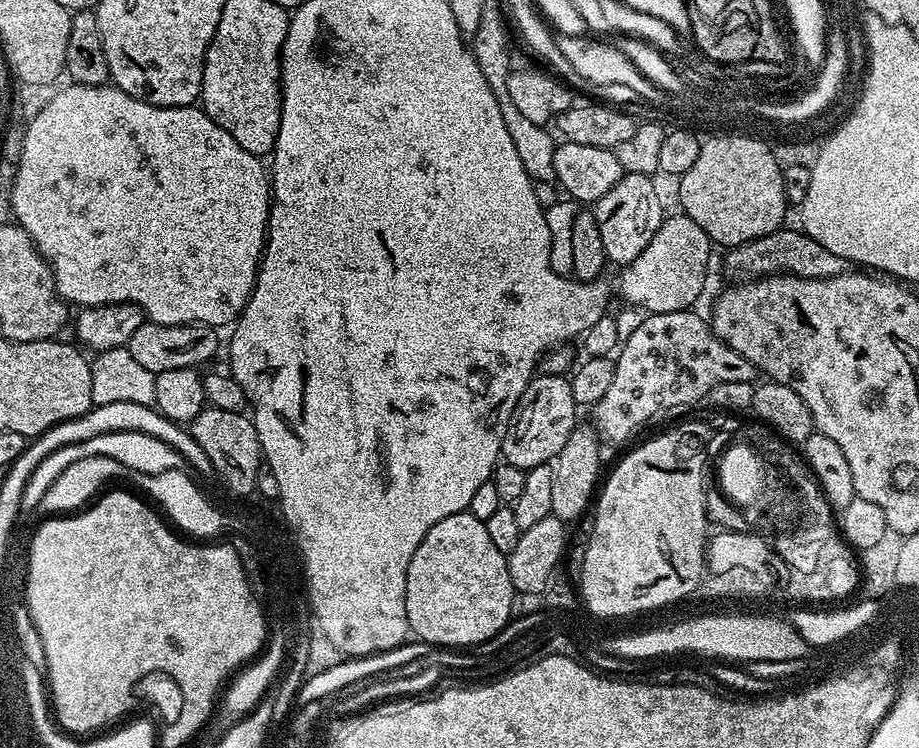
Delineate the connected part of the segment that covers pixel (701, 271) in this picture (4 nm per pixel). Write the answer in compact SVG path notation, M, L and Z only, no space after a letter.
M683 214L669 215L646 250L619 269L621 298L648 314L691 309L708 276L708 248L710 241L698 222Z

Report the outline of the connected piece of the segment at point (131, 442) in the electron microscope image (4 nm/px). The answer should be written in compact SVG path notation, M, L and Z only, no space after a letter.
M120 430L112 431L110 434L104 434L104 438L98 438L98 440L92 440L84 446L80 446L80 439L64 441L63 444L56 444L52 451L44 453L44 456L40 457L40 460L32 466L32 470L26 474L24 478L24 484L20 488L20 494L18 494L18 502L24 502L30 498L30 518L48 518L46 514L40 514L40 494L44 492L44 488L48 486L48 482L66 466L70 464L72 460L80 458L80 456L86 456L86 454L96 454L96 452L104 452L104 454L110 454L118 460L122 460L124 464L130 464L134 468L140 468L140 470L168 470L168 472L174 472L178 470L178 464L182 461L182 458L177 454L176 450L170 449L170 446L166 445L166 442L158 440L157 436L152 436L151 433L139 433L138 430Z

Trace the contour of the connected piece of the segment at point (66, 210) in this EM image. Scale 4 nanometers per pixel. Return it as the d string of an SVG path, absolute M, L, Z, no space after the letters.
M69 83L61 87L57 97L27 121L23 137L20 166L10 184L13 190L12 216L52 267L56 294L61 300L76 303L81 309L107 304L136 304L154 324L207 324L209 328L220 330L223 324L231 325L239 317L256 285L256 271L260 268L260 257L264 255L268 231L270 172L265 165L264 168L260 165L263 164L261 157L250 154L250 150L242 150L242 146L238 146L238 142L234 142L234 138L230 138L230 134L226 134L226 130L199 107L154 106L126 94L121 88L103 84Z

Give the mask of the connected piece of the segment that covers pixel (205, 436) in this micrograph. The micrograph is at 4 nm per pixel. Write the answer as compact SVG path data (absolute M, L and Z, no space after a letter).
M211 406L201 407L196 417L190 421L190 431L194 442L198 442L202 450L206 450L206 458L210 458L213 473L217 477L220 475L219 483L224 483L223 487L233 497L253 495L256 492L256 483L251 478L257 473L256 463L262 459L260 443L256 428L244 412L218 410Z

